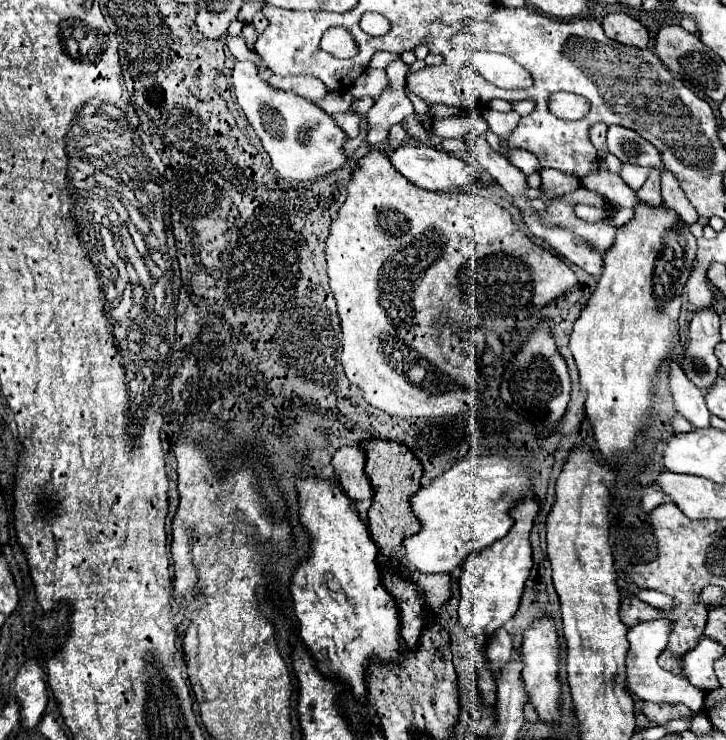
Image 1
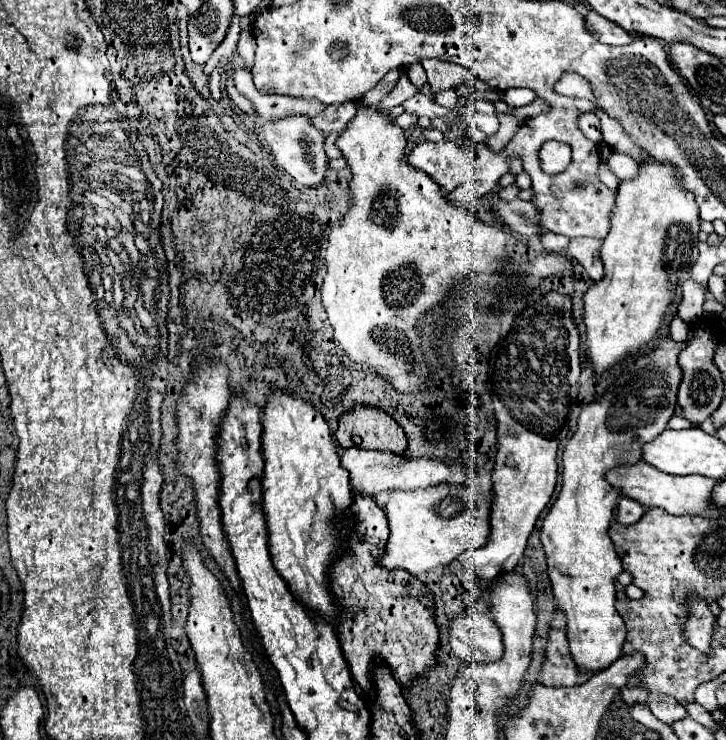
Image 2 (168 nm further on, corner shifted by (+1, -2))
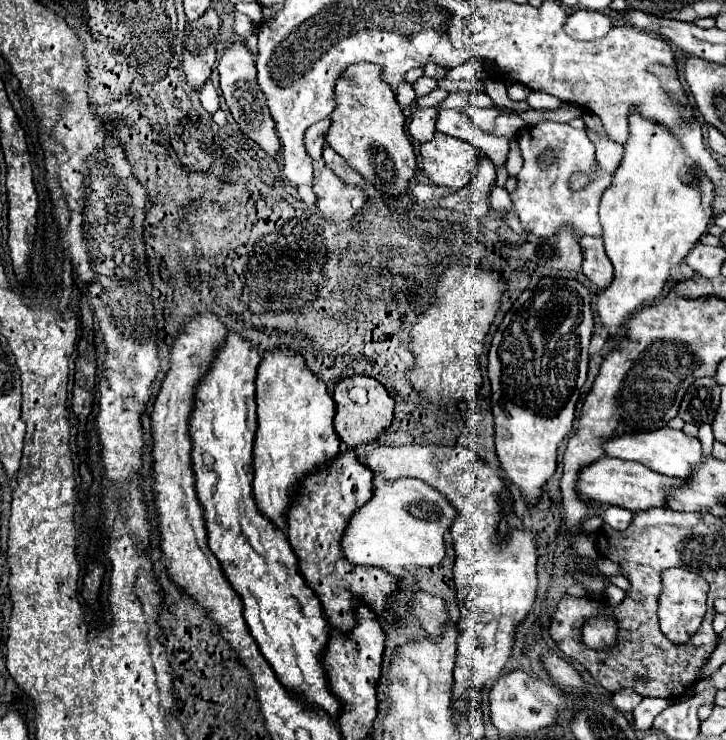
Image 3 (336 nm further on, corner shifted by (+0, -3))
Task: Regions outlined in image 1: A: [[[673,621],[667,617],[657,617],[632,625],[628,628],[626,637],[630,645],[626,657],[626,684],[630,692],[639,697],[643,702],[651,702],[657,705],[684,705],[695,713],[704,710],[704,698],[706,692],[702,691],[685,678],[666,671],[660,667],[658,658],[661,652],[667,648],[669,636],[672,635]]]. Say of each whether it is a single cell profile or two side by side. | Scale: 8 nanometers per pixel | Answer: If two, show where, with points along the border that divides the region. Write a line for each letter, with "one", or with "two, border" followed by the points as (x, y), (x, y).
A: one

